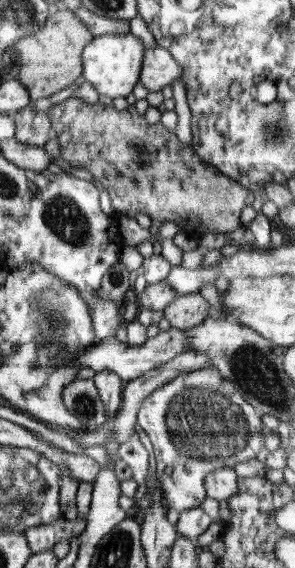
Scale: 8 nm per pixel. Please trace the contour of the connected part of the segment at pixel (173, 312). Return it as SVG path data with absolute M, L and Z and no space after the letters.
M199 293L178 295L164 310L163 318L171 326L180 330L187 330L198 326L211 316L211 306Z

